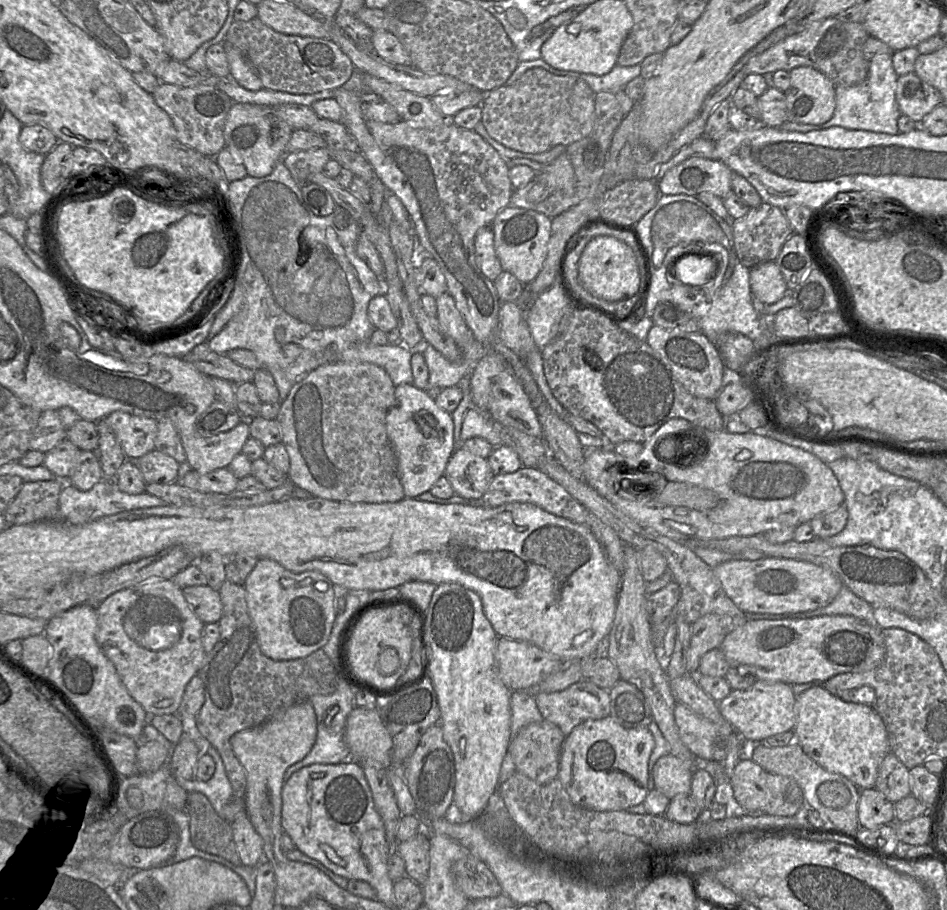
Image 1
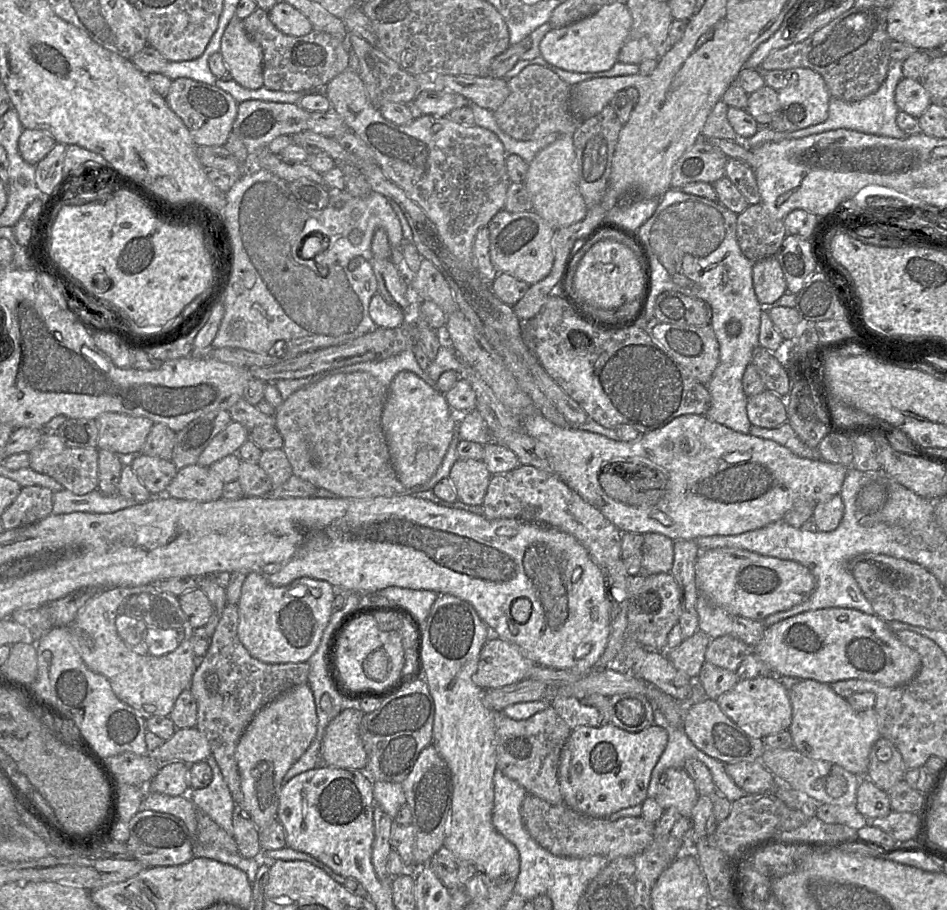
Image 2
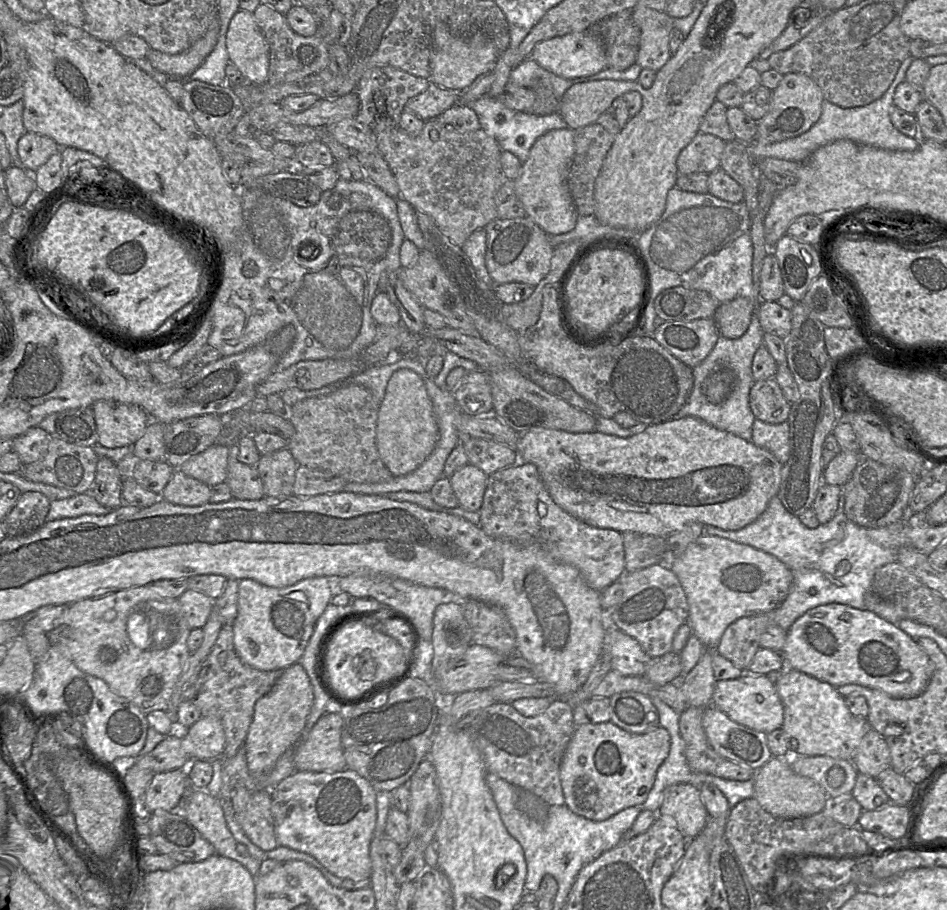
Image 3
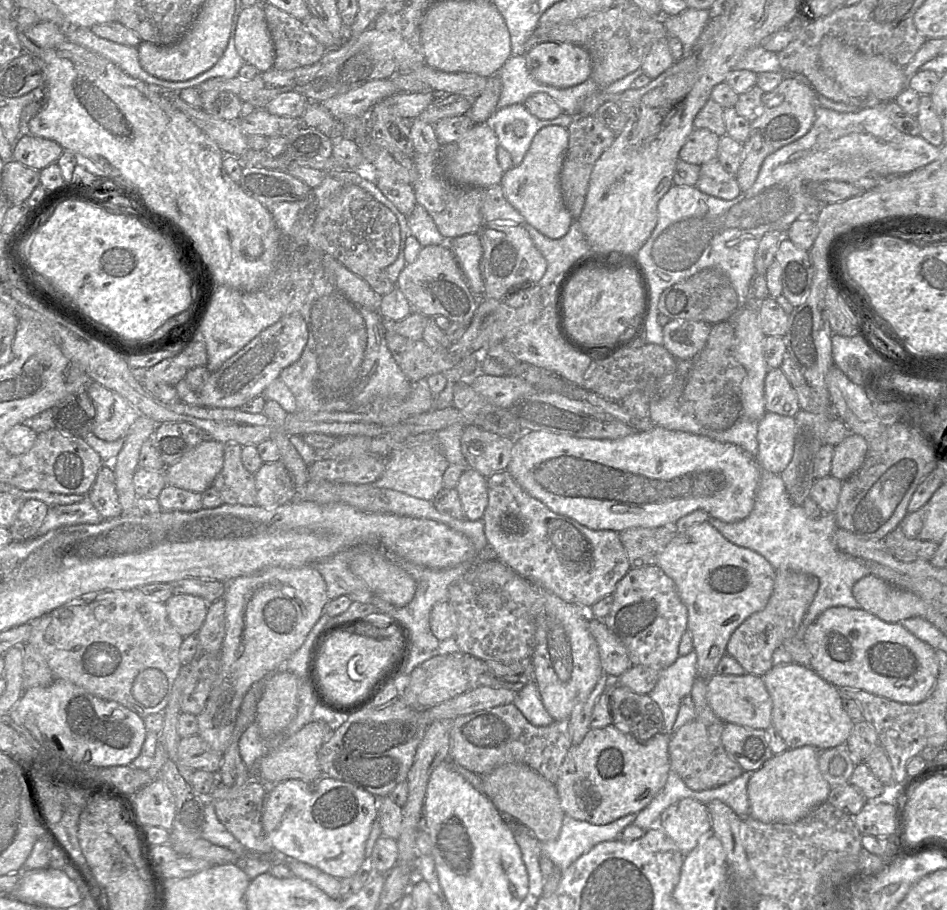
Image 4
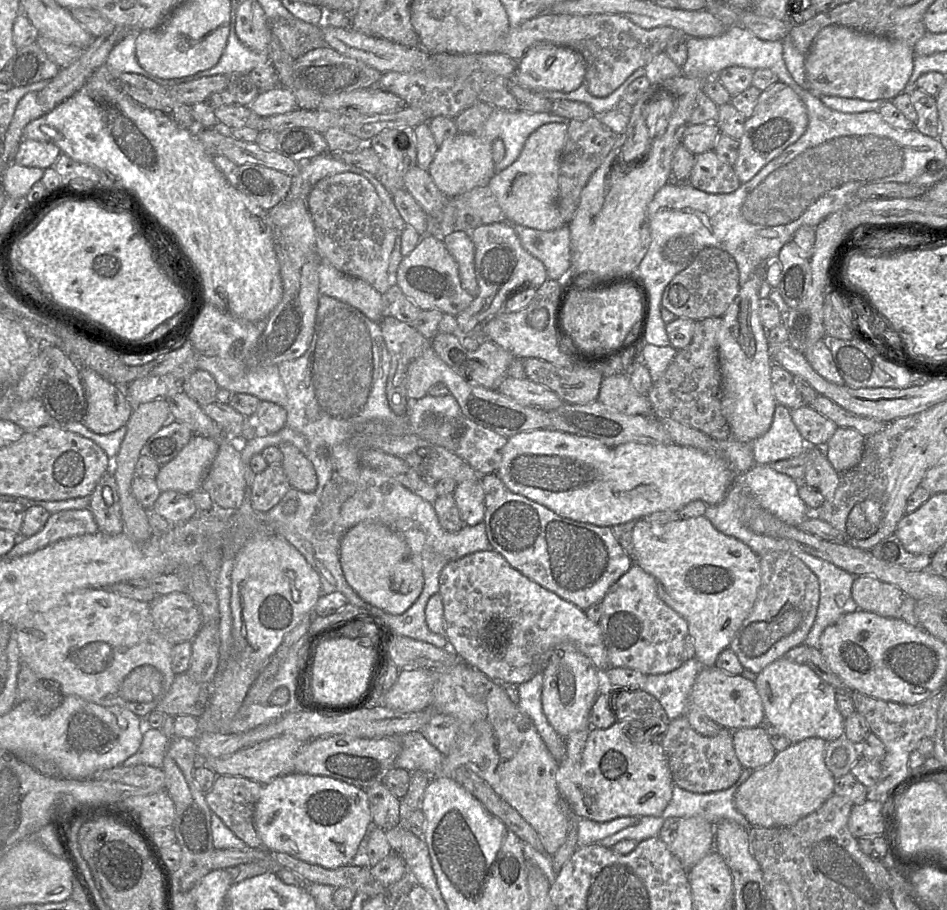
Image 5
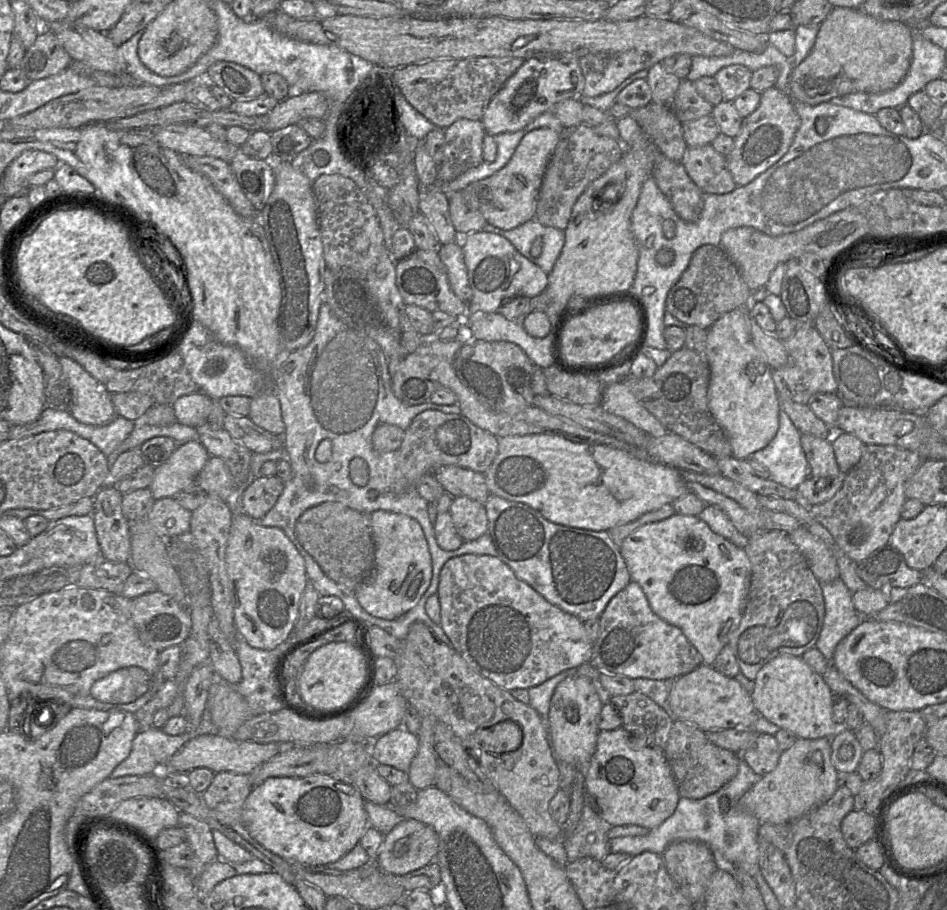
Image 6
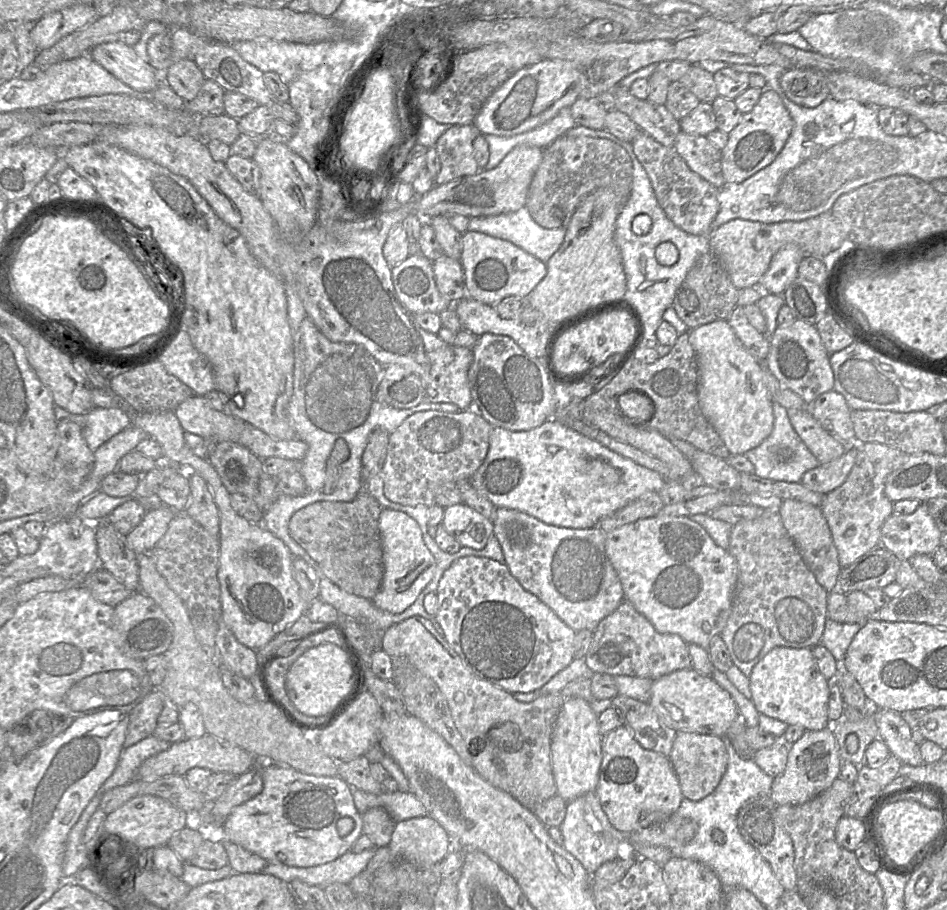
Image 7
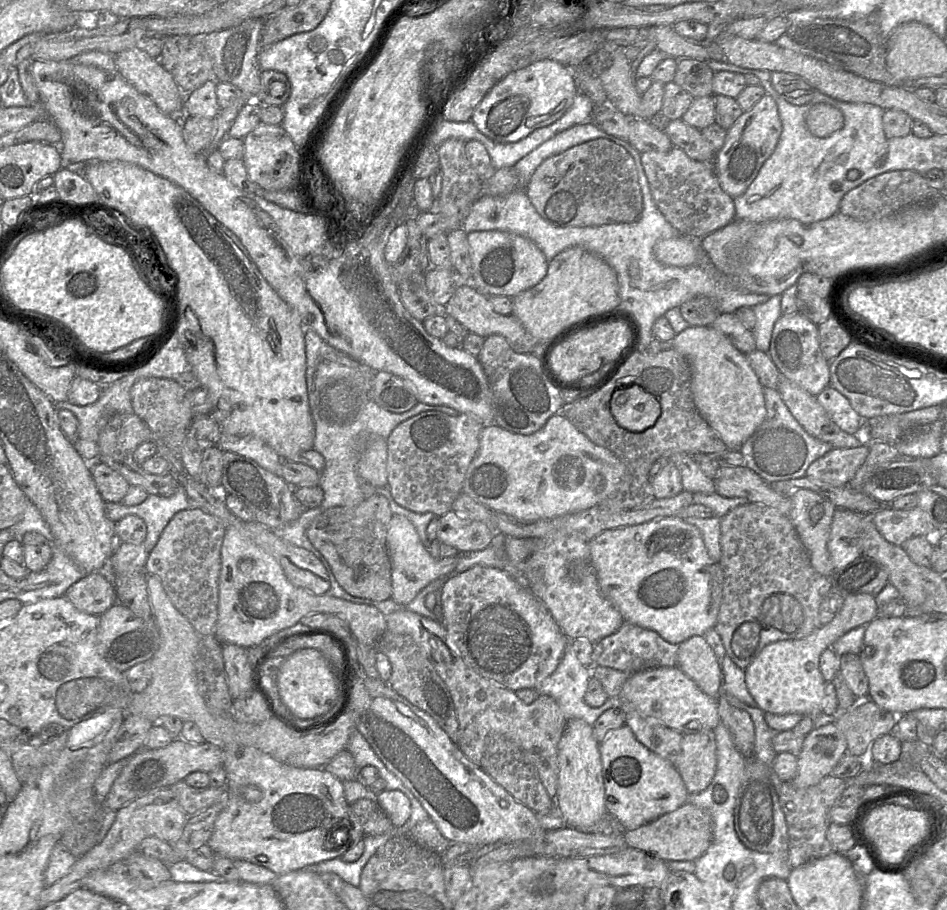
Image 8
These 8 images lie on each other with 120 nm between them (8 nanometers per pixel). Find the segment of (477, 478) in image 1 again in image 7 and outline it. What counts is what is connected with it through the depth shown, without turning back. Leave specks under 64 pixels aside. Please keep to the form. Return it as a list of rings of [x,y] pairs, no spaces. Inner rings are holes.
[[[465,503],[444,509],[442,525],[462,547],[482,549],[493,533],[493,523]]]

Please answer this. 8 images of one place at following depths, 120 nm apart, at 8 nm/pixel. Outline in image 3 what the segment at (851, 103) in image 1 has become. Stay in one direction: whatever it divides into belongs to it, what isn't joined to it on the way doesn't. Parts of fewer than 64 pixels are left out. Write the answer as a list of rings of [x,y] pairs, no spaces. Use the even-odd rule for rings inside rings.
[[[908,56],[899,67],[897,74],[882,97],[872,103],[855,108],[841,108],[829,101],[822,103],[822,113],[819,120],[805,133],[771,144],[761,144],[754,139],[747,144],[751,157],[756,162],[764,158],[777,158],[787,161],[803,162],[806,161],[818,148],[831,142],[841,139],[872,146],[889,151],[915,151],[920,145],[919,138],[910,138],[899,132],[892,124],[890,119],[893,98],[897,86],[906,79],[906,72],[911,65],[913,57]]]

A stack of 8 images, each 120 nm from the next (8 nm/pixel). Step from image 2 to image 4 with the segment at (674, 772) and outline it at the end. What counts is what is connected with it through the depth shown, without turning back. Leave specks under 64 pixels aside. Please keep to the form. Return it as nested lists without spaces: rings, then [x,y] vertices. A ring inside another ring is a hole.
[[[684,798],[669,806],[660,816],[657,826],[677,845],[685,856],[712,833],[707,804]]]

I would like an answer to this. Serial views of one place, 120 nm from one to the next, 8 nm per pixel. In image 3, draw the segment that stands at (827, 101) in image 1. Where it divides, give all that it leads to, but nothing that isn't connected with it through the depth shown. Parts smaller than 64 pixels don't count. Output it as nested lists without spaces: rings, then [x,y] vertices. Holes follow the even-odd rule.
[[[783,75],[778,87],[772,91],[768,112],[757,121],[756,141],[771,144],[799,136],[808,131],[820,118],[824,96],[819,86],[807,75]]]

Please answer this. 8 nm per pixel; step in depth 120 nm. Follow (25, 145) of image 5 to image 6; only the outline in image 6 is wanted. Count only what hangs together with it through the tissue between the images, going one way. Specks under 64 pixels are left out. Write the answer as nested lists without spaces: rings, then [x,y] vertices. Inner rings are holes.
[[[26,150],[19,154],[2,175],[3,193],[8,198],[25,193],[29,188],[29,178],[44,169],[55,169],[57,158],[41,150]]]

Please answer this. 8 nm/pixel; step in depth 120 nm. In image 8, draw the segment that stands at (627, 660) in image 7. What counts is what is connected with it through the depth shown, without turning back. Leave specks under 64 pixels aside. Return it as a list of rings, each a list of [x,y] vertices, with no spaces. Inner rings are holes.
[[[624,620],[622,626],[613,634],[594,644],[593,666],[612,668],[624,673],[677,666],[679,645],[664,640],[654,630],[642,628]]]

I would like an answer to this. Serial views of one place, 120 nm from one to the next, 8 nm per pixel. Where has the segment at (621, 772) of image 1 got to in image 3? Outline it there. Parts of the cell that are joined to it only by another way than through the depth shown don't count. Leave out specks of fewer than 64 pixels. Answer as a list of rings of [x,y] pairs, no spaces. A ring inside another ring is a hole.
[[[611,721],[577,726],[560,765],[565,805],[573,813],[598,822],[629,807],[641,806],[670,748],[671,736],[661,726],[641,735],[631,734]]]

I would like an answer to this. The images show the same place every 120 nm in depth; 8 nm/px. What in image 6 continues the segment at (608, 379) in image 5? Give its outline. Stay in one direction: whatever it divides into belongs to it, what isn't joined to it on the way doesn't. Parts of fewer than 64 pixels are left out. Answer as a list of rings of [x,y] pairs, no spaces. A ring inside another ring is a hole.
[[[623,380],[604,388],[600,404],[608,412],[628,420],[652,437],[671,432],[637,400]]]

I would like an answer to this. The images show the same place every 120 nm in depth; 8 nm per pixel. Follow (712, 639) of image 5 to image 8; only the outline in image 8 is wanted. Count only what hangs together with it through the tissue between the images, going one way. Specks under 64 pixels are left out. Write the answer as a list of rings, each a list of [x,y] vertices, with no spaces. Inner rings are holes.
[[[673,515],[655,518],[641,524],[608,529],[591,539],[589,547],[601,592],[619,610],[625,621],[642,628],[654,630],[667,642],[677,645],[692,636],[704,636],[706,631],[715,627],[722,601],[724,573],[720,563],[709,556],[700,530],[694,525],[686,523],[683,518]]]

